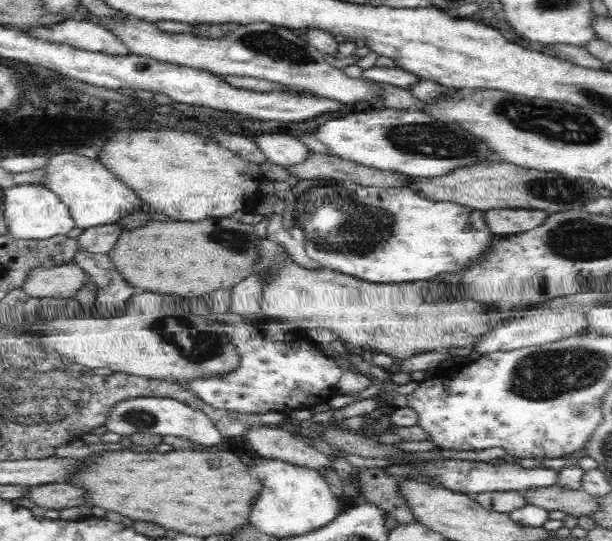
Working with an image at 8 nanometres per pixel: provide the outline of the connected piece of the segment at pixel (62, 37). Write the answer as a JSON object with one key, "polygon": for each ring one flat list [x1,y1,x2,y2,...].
{"polygon":[[66,19,61,23,49,26,16,29,24,35,56,45,67,45,82,51,102,53,114,56,123,56,129,53,128,48,118,41,109,31,97,23,84,19]]}

